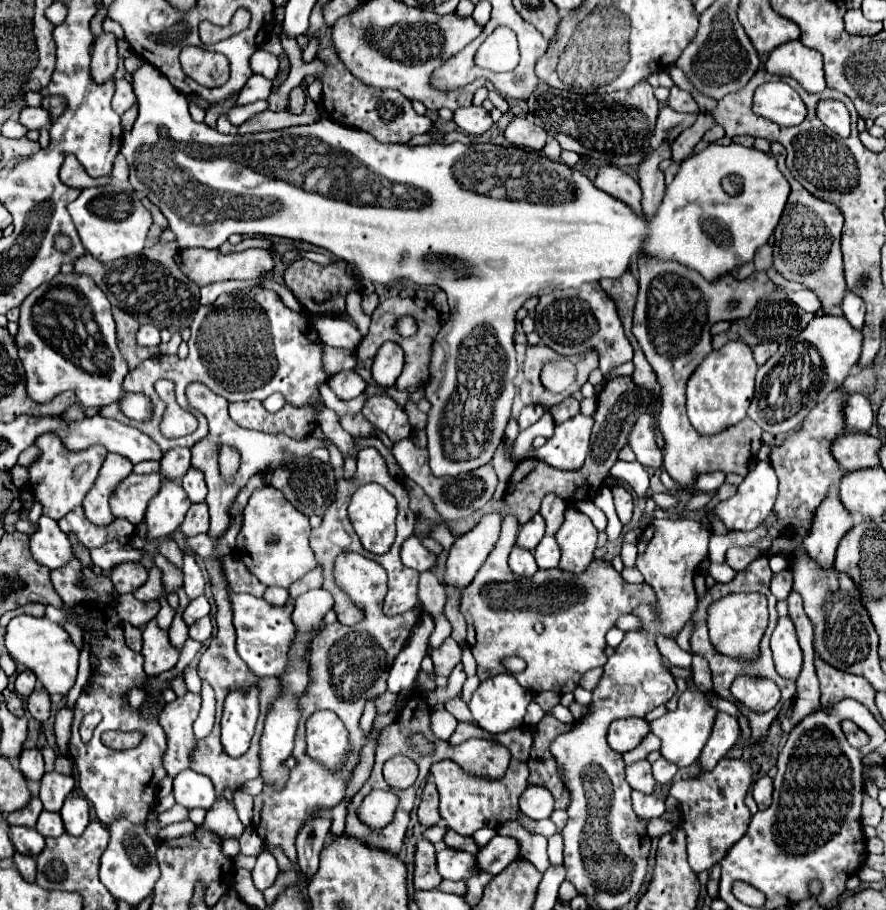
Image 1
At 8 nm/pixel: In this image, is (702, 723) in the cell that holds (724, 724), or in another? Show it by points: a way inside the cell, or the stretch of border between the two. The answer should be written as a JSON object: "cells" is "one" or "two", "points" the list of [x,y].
{"cells":"two","points":[[698,759],[700,757],[701,751],[704,749],[704,746],[708,741],[709,735],[711,734],[712,726],[716,714],[718,712]]}

